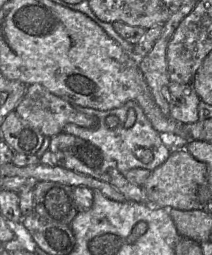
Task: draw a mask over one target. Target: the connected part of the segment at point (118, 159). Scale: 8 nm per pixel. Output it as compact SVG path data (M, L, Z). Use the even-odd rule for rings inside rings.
M127 101L119 108L111 110L97 110L88 107L82 107L79 105L73 105L74 108L86 115L94 116L98 119L98 126L93 129L80 127L76 124L67 124L63 128L63 133L80 137L91 144L98 147L106 156L116 163L117 169L124 175L128 170L133 168L145 168L151 172L162 165L170 155L170 149L167 147L158 131L156 131L149 119L146 117L143 109L135 101ZM130 108L134 108L136 112L136 121L130 128L125 127L125 121L127 113ZM110 115L114 115L118 118L118 124L114 128L109 128L106 125L106 118ZM137 148L144 148L152 152L152 160L148 163L136 158L134 151Z

